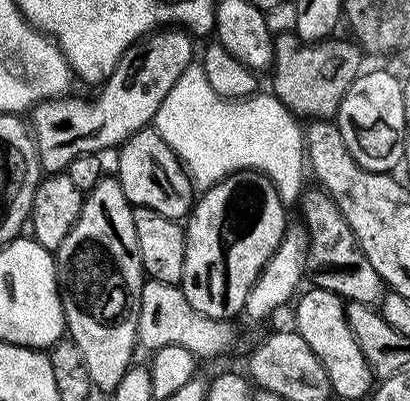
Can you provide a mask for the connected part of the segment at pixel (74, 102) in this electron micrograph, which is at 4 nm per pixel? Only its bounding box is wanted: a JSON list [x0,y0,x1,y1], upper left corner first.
[30,27,194,175]

